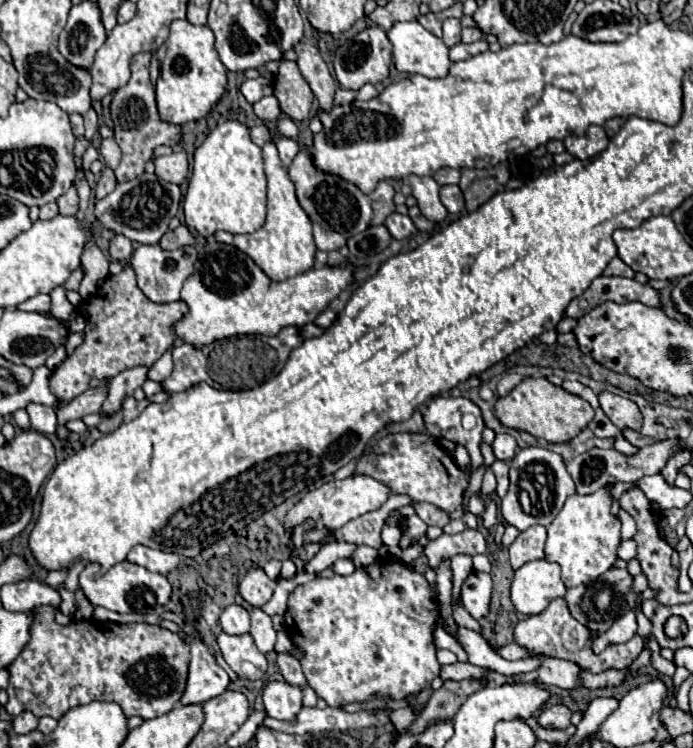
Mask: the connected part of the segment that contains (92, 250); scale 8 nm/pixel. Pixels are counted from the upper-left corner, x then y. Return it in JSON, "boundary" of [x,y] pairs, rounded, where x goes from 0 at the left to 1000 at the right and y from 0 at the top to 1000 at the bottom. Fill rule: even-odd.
{"boundary":[[[128,326],[128,332],[123,332],[123,342],[117,353],[123,361],[123,372],[117,377],[114,393],[120,401],[128,401],[140,385],[140,374],[157,369],[157,348],[149,342],[149,337],[137,326]]]}

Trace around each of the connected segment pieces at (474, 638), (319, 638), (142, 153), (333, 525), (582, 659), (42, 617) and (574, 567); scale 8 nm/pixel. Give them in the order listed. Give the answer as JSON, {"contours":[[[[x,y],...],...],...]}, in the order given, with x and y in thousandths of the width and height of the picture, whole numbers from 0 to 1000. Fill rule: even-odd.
{"contours":[[[[662,840],[662,858],[665,858],[668,869],[674,872],[680,888],[717,896],[720,901],[729,901],[729,904],[763,898],[781,888],[781,882],[775,885],[769,880],[758,880],[758,882],[746,882],[746,885],[726,882],[720,874],[714,874],[714,869],[700,858],[697,850],[691,850],[688,845],[674,842],[674,840]]],[[[547,743],[538,754],[512,759],[504,770],[481,767],[478,773],[452,773],[449,778],[429,783],[417,794],[408,840],[437,874],[431,885],[446,917],[472,939],[472,944],[492,947],[498,941],[532,939],[553,930],[582,936],[622,917],[636,896],[625,861],[625,845],[633,826],[631,786],[576,746]]],[[[203,70],[195,72],[189,80],[189,104],[180,115],[175,115],[166,123],[166,131],[160,136],[160,158],[166,166],[166,187],[177,203],[177,211],[172,217],[172,222],[166,225],[166,235],[169,243],[180,243],[189,238],[198,238],[209,230],[209,219],[218,211],[221,201],[232,193],[250,195],[258,187],[258,168],[250,166],[238,166],[229,160],[227,155],[227,142],[224,142],[224,123],[215,107],[215,83],[218,83],[218,72],[215,70]]],[[[509,636],[509,639],[498,639],[498,642],[481,642],[466,647],[457,655],[449,655],[440,666],[434,666],[411,690],[411,706],[423,709],[431,701],[437,701],[440,695],[452,695],[455,706],[460,709],[486,709],[492,703],[498,703],[504,695],[524,690],[535,682],[550,679],[561,666],[561,652],[556,652],[556,647],[532,639],[532,636]]],[[[815,799],[798,802],[798,807],[792,807],[792,813],[786,818],[775,821],[775,824],[760,824],[758,829],[746,832],[746,837],[740,842],[740,856],[743,856],[743,861],[749,861],[758,869],[763,869],[766,877],[804,877],[804,880],[827,882],[841,896],[856,898],[856,901],[864,901],[864,898],[873,898],[873,896],[905,893],[922,877],[922,872],[928,869],[928,856],[925,856],[922,848],[916,848],[902,861],[876,864],[867,874],[856,874],[856,869],[853,869],[853,858],[856,856],[850,856],[850,840],[844,840],[841,834],[835,834],[821,821],[818,807],[815,807]]],[[[53,810],[42,821],[48,824],[45,856],[33,866],[33,872],[10,890],[13,939],[7,941],[7,949],[16,957],[27,957],[30,952],[45,949],[53,957],[74,957],[85,963],[105,944],[146,936],[172,941],[183,960],[203,957],[206,963],[212,963],[241,955],[258,939],[261,925],[267,922],[267,904],[276,877],[273,864],[255,848],[232,837],[218,837],[212,832],[166,834],[137,829],[105,829],[97,837],[88,837],[79,832],[76,810]]],[[[882,647],[879,652],[867,652],[850,663],[835,663],[835,660],[827,660],[818,666],[815,676],[810,679],[810,684],[801,690],[801,695],[789,703],[789,725],[786,725],[786,749],[789,751],[804,751],[810,757],[810,775],[818,786],[824,783],[835,783],[835,781],[844,781],[850,775],[859,775],[861,770],[867,770],[870,765],[876,765],[885,751],[890,749],[887,743],[887,735],[893,730],[893,706],[896,706],[896,698],[885,693],[885,687],[879,684],[882,679],[882,663],[879,663],[879,655],[882,655]],[[876,695],[885,695],[885,709],[882,703],[876,701]]]]}

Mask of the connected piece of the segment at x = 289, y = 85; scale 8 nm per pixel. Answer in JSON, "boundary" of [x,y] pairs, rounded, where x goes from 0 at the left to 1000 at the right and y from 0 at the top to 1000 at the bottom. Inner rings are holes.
{"boundary":[[[405,80],[394,110],[394,128],[403,134],[405,150],[420,160],[443,160],[452,142],[452,123],[440,112],[426,83]]]}

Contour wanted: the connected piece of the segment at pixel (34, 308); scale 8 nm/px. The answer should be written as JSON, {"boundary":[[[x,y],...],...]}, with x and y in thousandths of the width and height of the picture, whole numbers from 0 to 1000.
{"boundary":[[[59,393],[59,396],[51,396],[51,398],[36,401],[25,412],[27,414],[36,414],[36,417],[71,417],[71,406],[74,406],[71,396],[68,393]]]}

